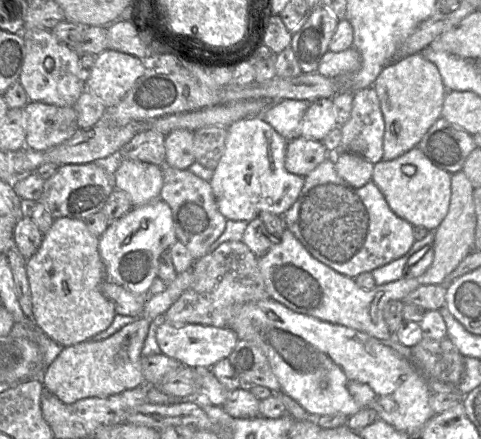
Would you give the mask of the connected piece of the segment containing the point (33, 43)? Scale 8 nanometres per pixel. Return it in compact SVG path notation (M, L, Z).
M36 28L22 32L25 41L25 58L19 82L29 100L59 107L72 107L86 89L85 82L79 78L80 54L59 41L51 30Z

